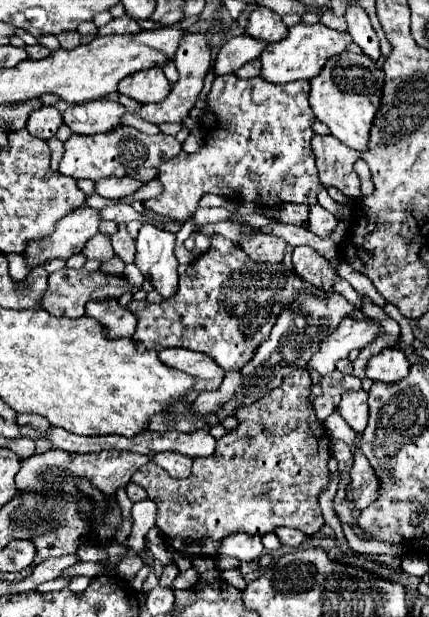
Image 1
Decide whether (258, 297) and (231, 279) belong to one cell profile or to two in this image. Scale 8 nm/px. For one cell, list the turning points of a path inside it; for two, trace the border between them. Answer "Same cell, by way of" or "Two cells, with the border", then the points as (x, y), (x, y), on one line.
Same cell, by way of (243, 292)

